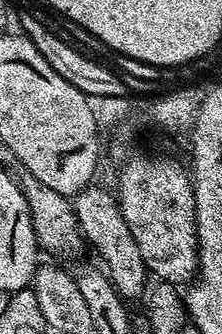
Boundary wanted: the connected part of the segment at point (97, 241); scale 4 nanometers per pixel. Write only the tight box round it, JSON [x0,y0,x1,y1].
[72,184,148,300]

